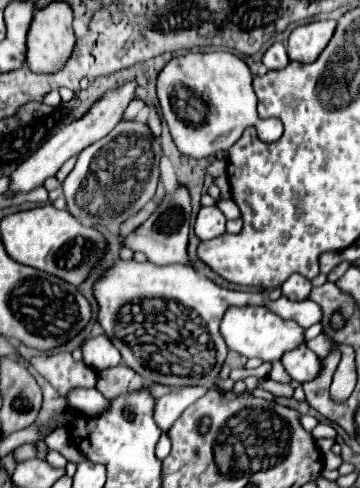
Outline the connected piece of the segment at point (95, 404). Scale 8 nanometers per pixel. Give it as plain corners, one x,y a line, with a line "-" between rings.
75,390
71,392
67,402
91,418
103,414
111,406
111,400
105,398
99,390

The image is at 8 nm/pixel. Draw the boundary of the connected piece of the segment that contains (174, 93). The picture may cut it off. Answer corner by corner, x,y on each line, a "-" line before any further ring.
197,52
173,58
159,72
157,98
175,146
191,158
207,158
219,150
229,150
243,130
259,120
253,74
231,52

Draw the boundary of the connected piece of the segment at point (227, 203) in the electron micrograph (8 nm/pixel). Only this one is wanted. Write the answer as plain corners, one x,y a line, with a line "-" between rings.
219,200
217,202
219,210
229,218
229,220
235,220
235,218
241,218
241,212
239,212
239,206
233,202
233,200

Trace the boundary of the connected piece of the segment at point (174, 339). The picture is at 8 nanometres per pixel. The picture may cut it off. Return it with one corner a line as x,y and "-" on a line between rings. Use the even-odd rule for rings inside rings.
119,260
101,280
95,284
95,298
99,302
99,324
111,338
115,348
121,352
123,362
133,368
145,382
157,382
165,386
205,386
209,388
219,376
221,366
227,358
227,344
219,332
219,324
231,306
253,306
263,304
263,292
241,292
227,290
213,280
199,276
193,268
179,264
155,266
151,262
125,262

